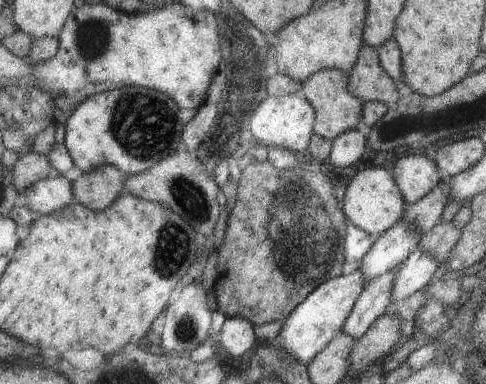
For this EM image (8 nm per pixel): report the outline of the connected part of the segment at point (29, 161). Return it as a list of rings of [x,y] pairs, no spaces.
[[[34,150],[19,158],[12,168],[12,180],[18,192],[18,198],[24,198],[22,193],[37,180],[48,178],[51,164],[47,156],[36,153]]]

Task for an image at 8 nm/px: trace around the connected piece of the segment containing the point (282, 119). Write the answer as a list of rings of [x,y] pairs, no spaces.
[[[300,89],[295,93],[282,96],[267,96],[254,108],[249,120],[248,129],[256,138],[256,144],[268,147],[282,147],[290,151],[301,152],[310,144],[313,135],[315,110]]]

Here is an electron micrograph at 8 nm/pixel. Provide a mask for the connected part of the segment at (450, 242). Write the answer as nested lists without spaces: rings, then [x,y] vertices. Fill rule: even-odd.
[[[440,220],[423,234],[419,248],[430,251],[440,262],[444,262],[462,233],[463,228],[456,227],[452,221]]]

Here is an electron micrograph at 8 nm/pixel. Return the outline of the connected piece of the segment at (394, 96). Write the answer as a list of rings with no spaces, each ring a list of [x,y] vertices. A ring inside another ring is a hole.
[[[364,44],[349,72],[347,88],[361,101],[393,105],[401,96],[395,80],[380,66],[376,47]]]

